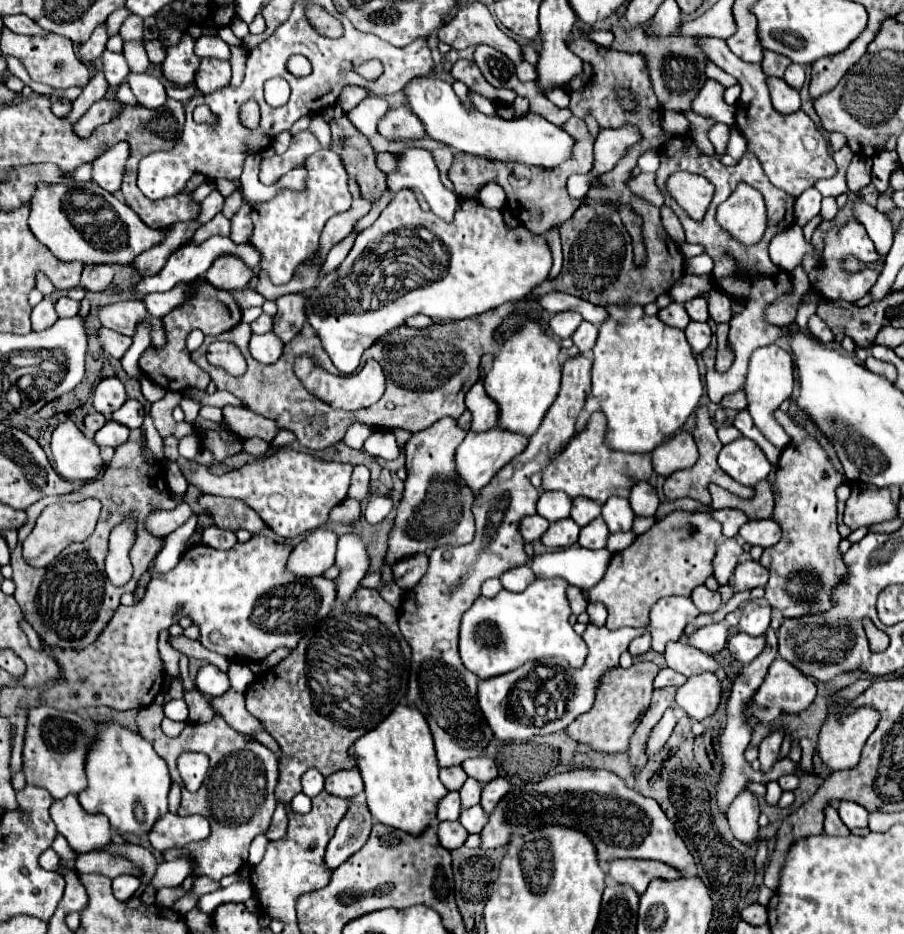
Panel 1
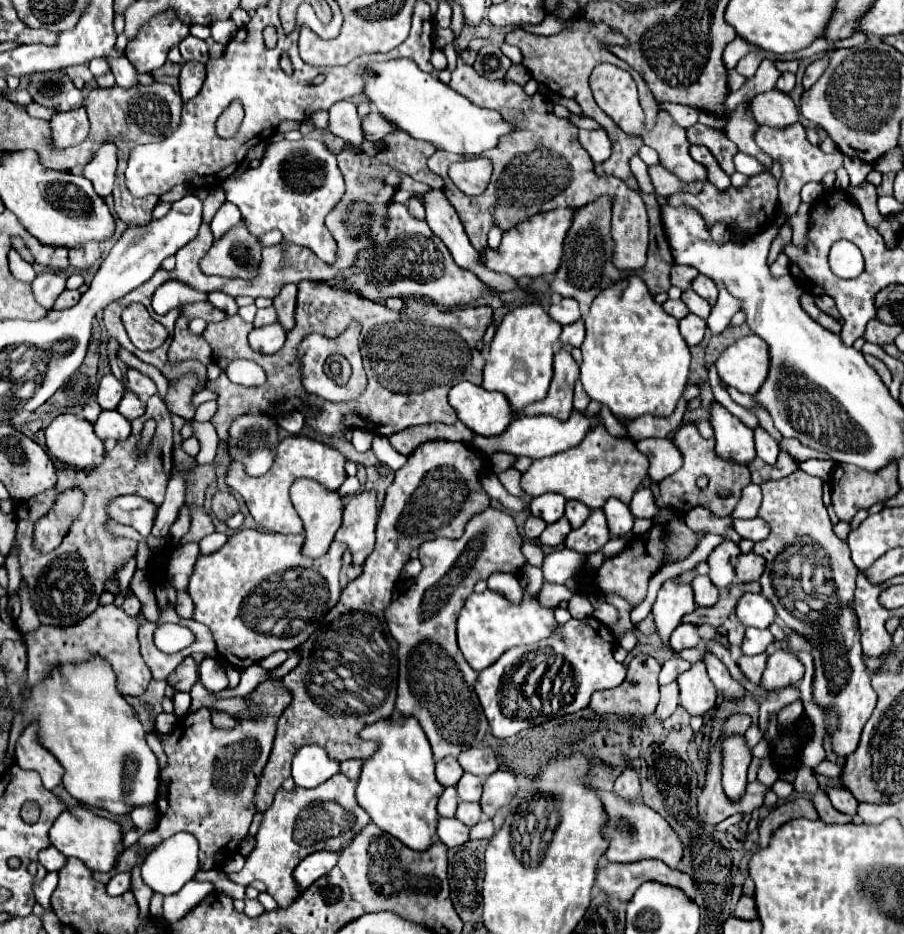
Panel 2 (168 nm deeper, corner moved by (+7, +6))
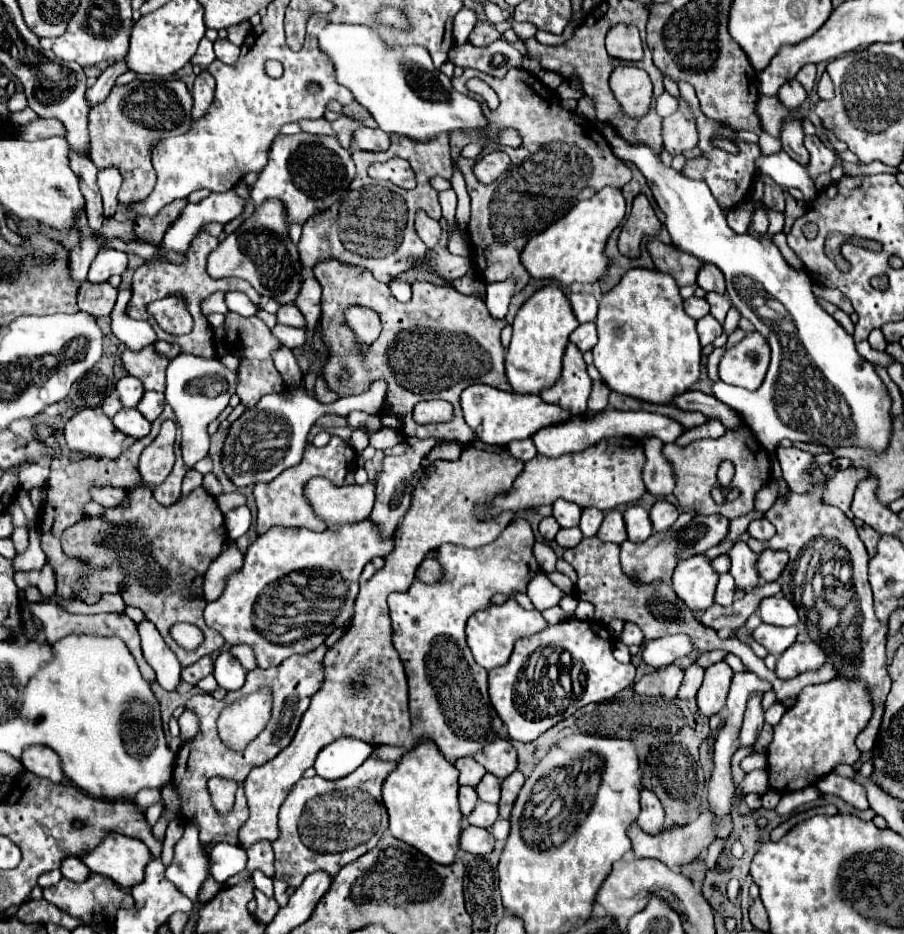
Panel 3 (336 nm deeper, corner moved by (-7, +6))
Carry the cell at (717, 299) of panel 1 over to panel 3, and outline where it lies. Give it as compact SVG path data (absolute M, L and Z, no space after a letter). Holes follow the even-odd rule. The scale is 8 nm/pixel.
M704 265L700 271L698 271L698 285L704 289L704 291L714 291L714 293L726 293L726 287L724 287L724 275L718 267L714 265Z

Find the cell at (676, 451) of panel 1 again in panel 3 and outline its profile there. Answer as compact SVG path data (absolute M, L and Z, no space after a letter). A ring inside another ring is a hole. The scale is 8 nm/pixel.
M656 437L644 441L644 453L646 453L646 465L644 465L644 481L646 489L656 495L656 497L666 497L674 491L674 467L670 461L666 461L662 453L664 443L658 441Z

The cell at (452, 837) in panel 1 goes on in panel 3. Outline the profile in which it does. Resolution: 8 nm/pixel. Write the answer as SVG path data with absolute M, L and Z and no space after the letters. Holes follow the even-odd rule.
M468 825L460 833L460 847L472 855L486 855L494 849L494 837L488 829Z

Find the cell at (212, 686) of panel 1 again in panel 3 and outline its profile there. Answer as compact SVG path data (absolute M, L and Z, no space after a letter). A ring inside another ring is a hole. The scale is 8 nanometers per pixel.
M222 651L214 661L214 677L218 681L218 687L226 691L236 691L244 685L246 671L236 661L236 657L232 657L228 651Z

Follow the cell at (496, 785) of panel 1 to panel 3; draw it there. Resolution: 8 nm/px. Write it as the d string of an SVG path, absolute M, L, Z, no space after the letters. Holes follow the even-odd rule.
M514 771L506 779L502 779L502 799L498 803L498 809L500 809L500 817L502 819L510 819L514 801L518 797L522 785L524 785L524 775L520 771Z

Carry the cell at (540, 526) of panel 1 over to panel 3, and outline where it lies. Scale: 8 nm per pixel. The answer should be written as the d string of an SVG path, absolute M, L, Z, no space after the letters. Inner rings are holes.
M544 517L544 519L540 521L540 535L542 535L544 539L548 539L548 541L552 541L552 539L556 537L558 529L560 529L560 525L556 523L554 517Z

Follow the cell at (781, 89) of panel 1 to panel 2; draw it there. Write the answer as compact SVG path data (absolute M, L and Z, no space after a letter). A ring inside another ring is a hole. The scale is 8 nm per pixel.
M776 89L756 95L756 99L752 99L752 113L758 125L774 129L784 129L798 121L798 109L790 95L776 93Z

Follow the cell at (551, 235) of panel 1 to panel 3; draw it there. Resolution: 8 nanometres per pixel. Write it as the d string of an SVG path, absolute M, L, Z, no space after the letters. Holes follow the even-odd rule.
M506 279L504 282L487 284L486 286L486 307L492 317L502 319L508 311L510 299L516 293L516 281Z

